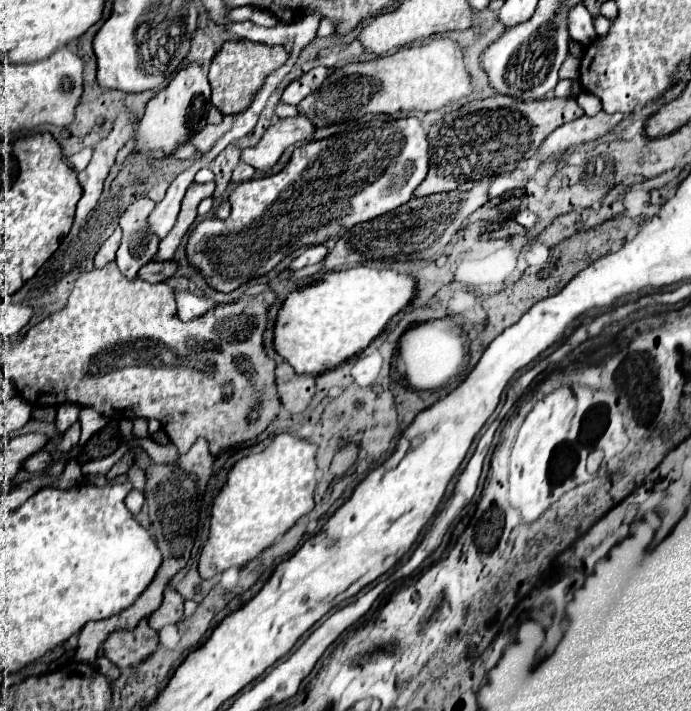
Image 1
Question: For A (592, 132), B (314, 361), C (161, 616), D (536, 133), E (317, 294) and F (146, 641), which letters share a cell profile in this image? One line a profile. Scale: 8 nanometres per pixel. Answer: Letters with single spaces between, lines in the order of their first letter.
A
B E
C
D
F

